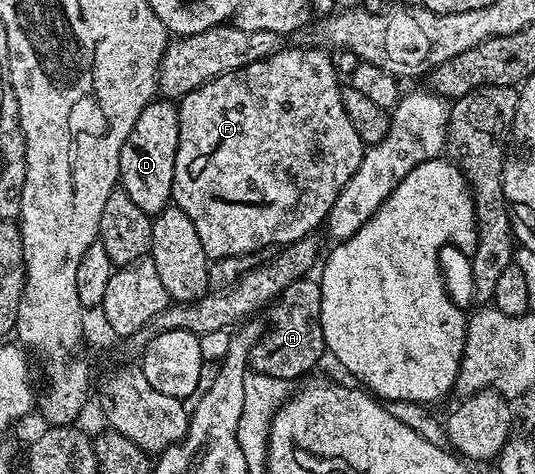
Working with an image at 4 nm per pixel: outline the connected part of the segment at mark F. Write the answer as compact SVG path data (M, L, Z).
M283 46L282 50L272 53L266 59L248 64L232 72L216 76L201 84L194 91L183 96L178 103L180 117L180 137L176 149L176 169L172 181L173 206L184 209L188 213L192 225L196 225L196 233L200 233L200 245L204 245L204 253L211 260L232 257L233 255L253 255L262 253L265 247L278 249L283 245L294 243L300 237L317 232L325 224L327 215L337 199L337 195L346 185L362 161L364 144L360 141L360 133L352 125L342 100L343 84L335 67L335 60L321 46L310 47Z

